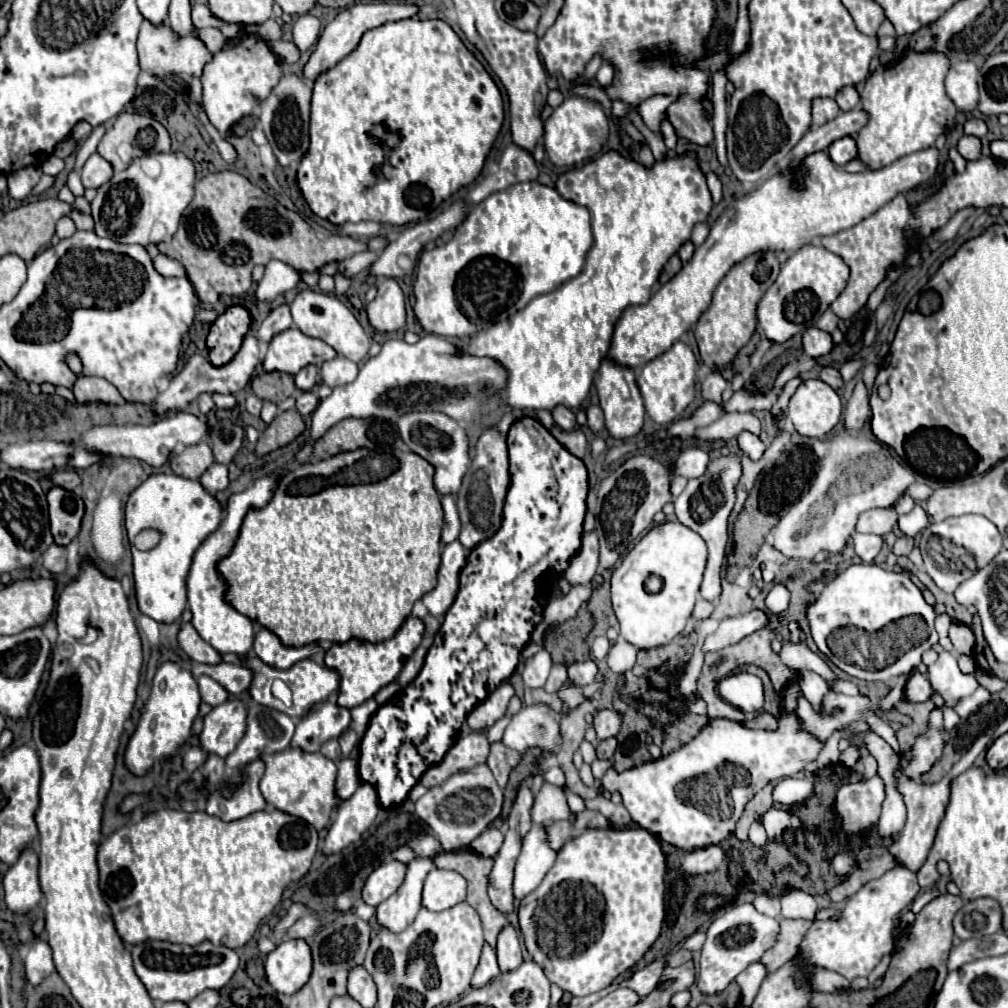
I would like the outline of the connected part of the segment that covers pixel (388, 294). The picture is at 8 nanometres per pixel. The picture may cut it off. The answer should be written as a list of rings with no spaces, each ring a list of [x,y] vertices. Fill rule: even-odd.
[[[382,278],[376,298],[366,306],[370,324],[380,332],[394,332],[406,324],[404,294],[394,278]]]

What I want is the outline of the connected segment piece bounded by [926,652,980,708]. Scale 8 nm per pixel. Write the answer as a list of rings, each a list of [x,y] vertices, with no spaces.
[[[940,652],[938,660],[928,666],[926,676],[930,684],[938,690],[938,694],[942,694],[946,706],[950,708],[958,698],[972,694],[980,686],[972,674],[960,672],[956,664],[956,656],[950,652]]]

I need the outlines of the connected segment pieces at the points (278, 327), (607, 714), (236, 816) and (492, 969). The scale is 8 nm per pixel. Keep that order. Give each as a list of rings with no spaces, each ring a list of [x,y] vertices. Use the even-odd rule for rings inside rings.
[[[282,304],[282,306],[274,308],[270,312],[270,316],[262,322],[258,336],[262,343],[268,343],[274,334],[288,330],[288,328],[292,328],[292,316],[290,316],[290,308],[286,304]]]
[[[600,710],[600,712],[594,716],[594,728],[596,728],[598,740],[616,736],[618,730],[620,730],[620,718],[616,716],[614,710]]]
[[[254,760],[246,764],[246,782],[242,784],[242,790],[234,794],[234,798],[210,798],[206,802],[206,812],[210,816],[218,816],[224,822],[234,822],[242,820],[254,812],[260,812],[266,808],[266,802],[258,790],[258,780],[262,778],[262,762]]]
[[[484,944],[482,956],[480,956],[480,964],[472,976],[472,988],[482,988],[486,986],[492,978],[496,978],[500,974],[498,970],[498,962],[496,962],[496,954],[494,950],[490,950],[490,946]]]

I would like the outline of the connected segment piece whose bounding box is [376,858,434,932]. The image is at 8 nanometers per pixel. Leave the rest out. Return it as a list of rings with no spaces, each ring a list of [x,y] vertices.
[[[414,858],[406,864],[406,876],[398,892],[376,908],[380,926],[390,932],[402,932],[414,920],[422,906],[422,884],[432,868],[434,864],[430,858]]]

